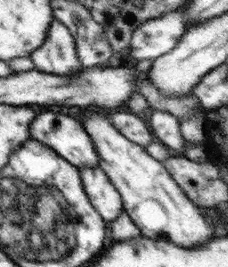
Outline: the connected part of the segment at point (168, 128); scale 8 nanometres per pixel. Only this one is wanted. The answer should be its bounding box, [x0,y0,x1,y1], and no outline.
[149,110,184,155]

